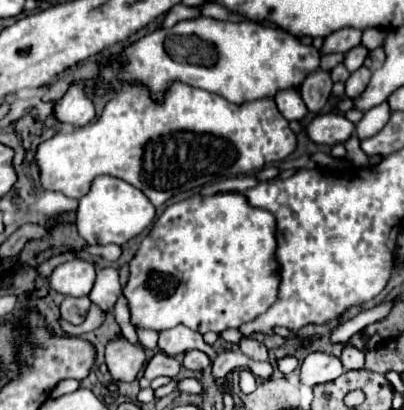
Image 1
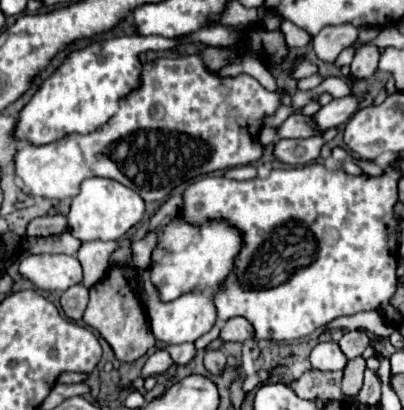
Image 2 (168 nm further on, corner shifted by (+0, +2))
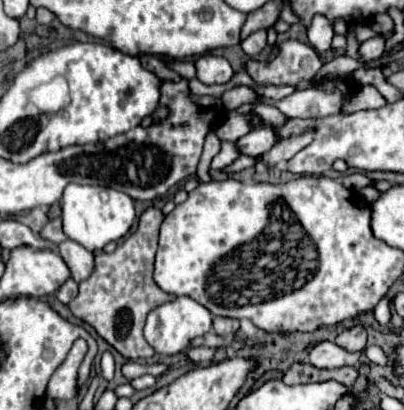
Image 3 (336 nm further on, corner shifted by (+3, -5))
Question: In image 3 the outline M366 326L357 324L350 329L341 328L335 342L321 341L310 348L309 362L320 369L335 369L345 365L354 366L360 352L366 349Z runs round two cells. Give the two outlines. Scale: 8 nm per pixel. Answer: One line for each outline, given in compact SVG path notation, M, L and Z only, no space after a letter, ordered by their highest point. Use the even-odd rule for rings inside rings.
M357 324L350 329L341 328L334 343L344 347L346 351L350 352L362 352L366 349L365 345L367 343L367 331L366 326L362 324Z
M321 341L310 348L309 362L320 369L335 369L345 365L354 366L360 358L360 352L346 351L333 341Z

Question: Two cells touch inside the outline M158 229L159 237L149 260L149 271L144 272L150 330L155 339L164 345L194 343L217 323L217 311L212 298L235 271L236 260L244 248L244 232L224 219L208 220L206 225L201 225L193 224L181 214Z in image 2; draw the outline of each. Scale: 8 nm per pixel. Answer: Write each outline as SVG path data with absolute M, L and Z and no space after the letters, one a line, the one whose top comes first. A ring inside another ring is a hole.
M183 215L173 217L169 224L159 229L157 246L154 247L149 260L149 283L153 284L154 294L161 303L172 302L179 296L189 293L209 295L213 298L220 288L227 283L227 278L235 271L236 260L244 248L244 232L224 219L208 220L206 225L193 224Z
M149 271L144 272L145 290L148 296L146 311L150 330L157 341L164 345L178 345L186 342L196 342L203 334L209 332L217 323L217 311L214 301L209 295L189 293L179 296L172 302L161 303L154 294L153 284L149 283Z

